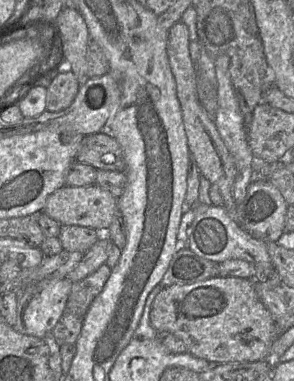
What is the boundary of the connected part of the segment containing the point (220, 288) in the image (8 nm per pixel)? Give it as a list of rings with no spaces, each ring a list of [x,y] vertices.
[[[217,276],[193,284],[175,284],[163,288],[153,301],[150,322],[157,332],[174,334],[185,343],[187,352],[212,364],[263,360],[269,356],[278,336],[276,323],[255,292],[254,280],[234,276]]]

